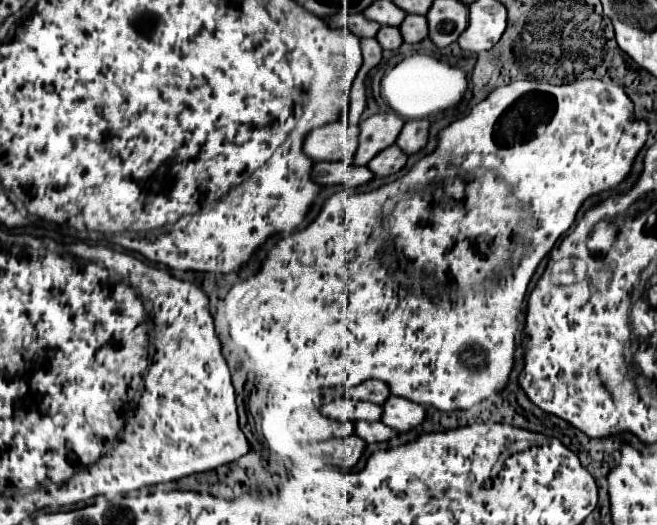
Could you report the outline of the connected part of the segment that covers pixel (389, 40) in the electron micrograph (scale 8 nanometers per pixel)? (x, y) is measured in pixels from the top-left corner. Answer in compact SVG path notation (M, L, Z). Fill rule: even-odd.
M382 26L376 34L376 40L380 42L382 48L386 50L396 50L400 44L402 44L402 36L400 36L400 30L398 28L392 28L392 26Z

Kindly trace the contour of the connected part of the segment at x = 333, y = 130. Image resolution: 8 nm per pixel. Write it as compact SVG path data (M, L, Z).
M330 122L326 126L314 128L304 138L304 154L312 160L342 160L352 164L356 152L356 140L359 137L359 127Z

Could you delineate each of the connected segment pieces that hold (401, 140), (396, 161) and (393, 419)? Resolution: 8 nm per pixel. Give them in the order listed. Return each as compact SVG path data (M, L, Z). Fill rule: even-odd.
M406 120L404 126L402 126L402 130L400 130L400 134L398 134L398 138L396 138L396 144L406 154L418 152L426 144L428 126L430 126L428 120Z
M388 146L384 150L380 150L370 162L368 162L368 168L372 174L376 176L390 176L394 172L398 172L402 166L406 164L406 154L396 146Z
M390 396L384 404L382 404L382 418L380 422L384 422L386 426L390 426L396 432L408 432L414 426L418 426L424 420L426 410L420 404L408 402L404 398L398 396Z

